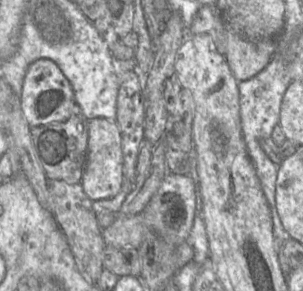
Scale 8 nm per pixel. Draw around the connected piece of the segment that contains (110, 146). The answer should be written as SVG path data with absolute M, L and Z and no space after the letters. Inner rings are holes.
M104 118L89 120L88 126L87 160L81 185L92 201L109 199L120 192L125 179L121 131L117 122Z

